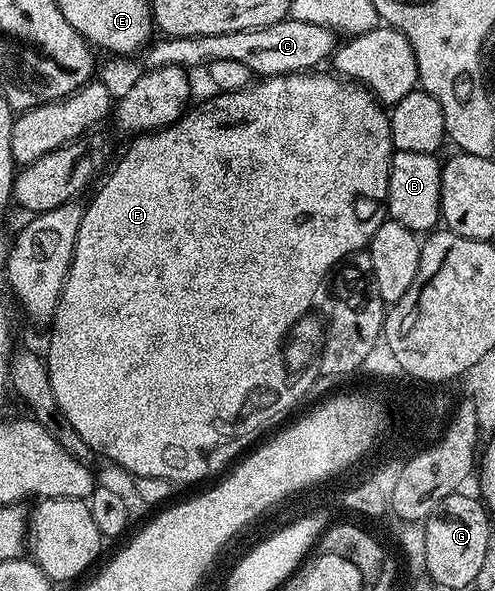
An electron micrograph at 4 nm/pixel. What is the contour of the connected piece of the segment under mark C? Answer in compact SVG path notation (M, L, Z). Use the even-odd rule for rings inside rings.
M289 16L281 22L256 28L255 30L241 30L227 34L196 34L184 38L159 37L151 41L141 51L143 67L155 70L165 66L209 67L216 60L236 60L236 64L244 64L251 75L274 78L277 74L300 74L313 71L322 61L329 59L336 49L336 35L334 31L318 24L304 24L304 20L296 20Z

